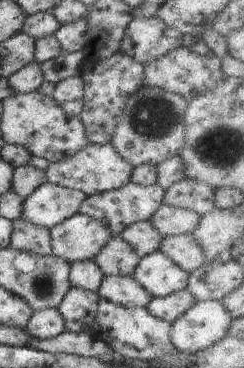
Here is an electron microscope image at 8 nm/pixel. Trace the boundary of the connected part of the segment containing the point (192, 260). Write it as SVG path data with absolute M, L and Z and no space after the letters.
M180 234L179 236L164 238L160 251L185 272L197 270L201 268L203 263L207 263L201 246L195 242L192 234Z

